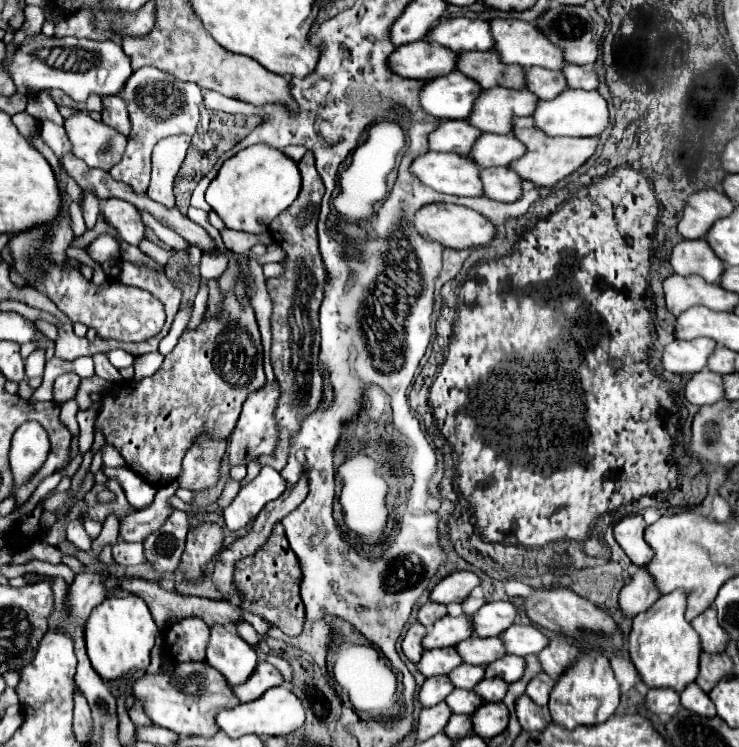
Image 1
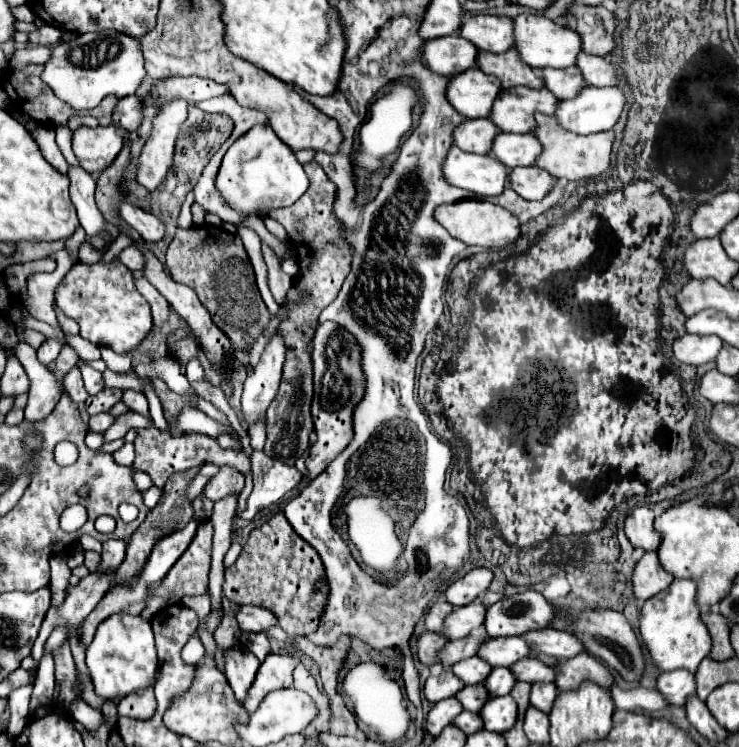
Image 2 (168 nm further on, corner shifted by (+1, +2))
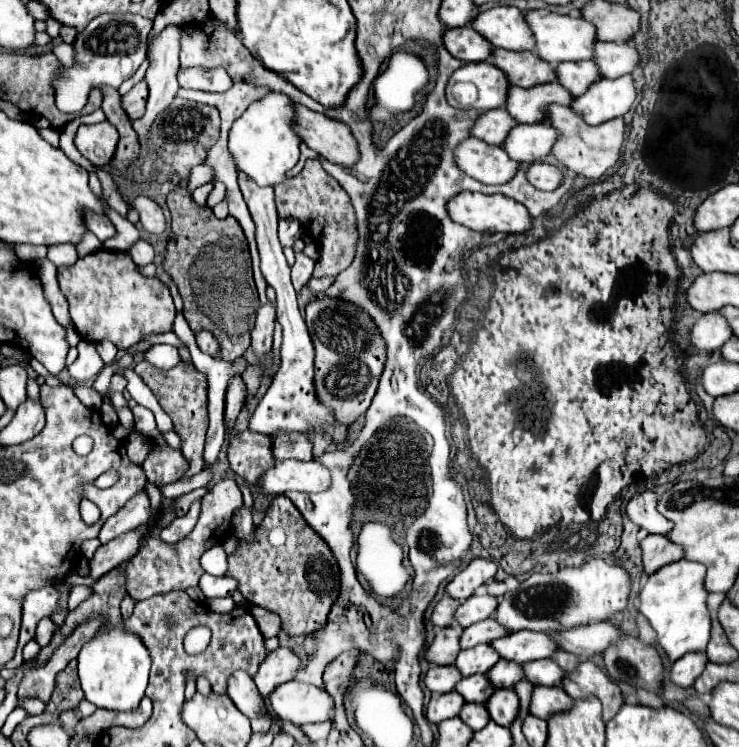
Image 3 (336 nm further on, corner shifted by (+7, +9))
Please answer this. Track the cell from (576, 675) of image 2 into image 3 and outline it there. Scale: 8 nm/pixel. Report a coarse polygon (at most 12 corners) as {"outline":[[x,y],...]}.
{"outline":[[589,659],[565,673],[573,699],[595,695],[603,721],[623,705],[617,683]]}

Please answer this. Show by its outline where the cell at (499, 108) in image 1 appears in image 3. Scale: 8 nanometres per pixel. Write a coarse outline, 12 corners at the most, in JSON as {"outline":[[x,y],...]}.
{"outline":[[557,81],[509,87],[505,109],[517,123],[539,123],[547,105],[569,105]]}

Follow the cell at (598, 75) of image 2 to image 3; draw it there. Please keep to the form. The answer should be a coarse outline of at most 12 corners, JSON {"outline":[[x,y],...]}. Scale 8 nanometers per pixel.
{"outline":[[595,43],[599,75],[617,79],[639,63],[631,43]]}

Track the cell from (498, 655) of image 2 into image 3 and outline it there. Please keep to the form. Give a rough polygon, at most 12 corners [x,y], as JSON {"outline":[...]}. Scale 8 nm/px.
{"outline":[[515,631],[489,645],[519,665],[551,657],[547,633]]}

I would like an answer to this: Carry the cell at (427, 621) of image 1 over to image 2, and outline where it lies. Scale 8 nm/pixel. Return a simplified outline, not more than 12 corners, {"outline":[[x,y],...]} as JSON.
{"outline":[[447,600],[431,606],[425,618],[429,632],[439,632],[453,606]]}

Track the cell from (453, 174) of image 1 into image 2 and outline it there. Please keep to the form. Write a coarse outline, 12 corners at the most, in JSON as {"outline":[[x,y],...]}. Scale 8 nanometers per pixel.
{"outline":[[453,146],[443,174],[453,186],[497,196],[509,170],[493,154]]}

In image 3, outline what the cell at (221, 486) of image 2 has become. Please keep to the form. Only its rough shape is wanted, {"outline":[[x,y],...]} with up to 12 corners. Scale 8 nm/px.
{"outline":[[235,479],[201,499],[195,529],[169,545],[150,537],[127,563],[135,603],[195,587],[199,559],[231,535],[243,505]]}

